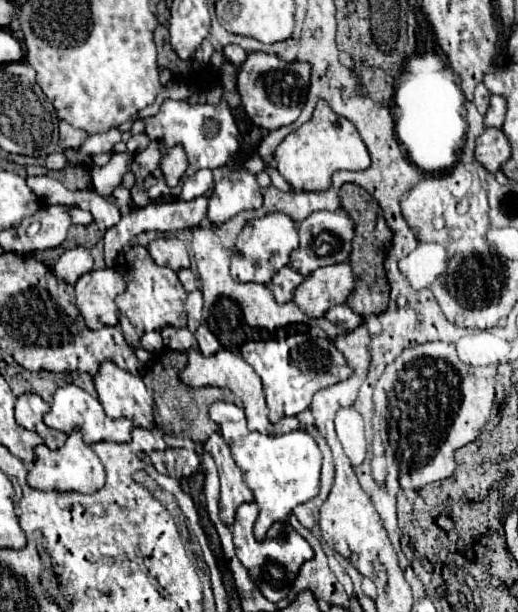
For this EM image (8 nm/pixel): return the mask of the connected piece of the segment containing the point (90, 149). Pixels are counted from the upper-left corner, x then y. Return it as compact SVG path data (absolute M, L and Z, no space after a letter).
M110 129L106 133L98 133L98 135L88 135L88 139L78 149L78 153L88 155L88 157L92 157L96 153L110 153L114 143L118 143L118 141L120 141L118 129Z

